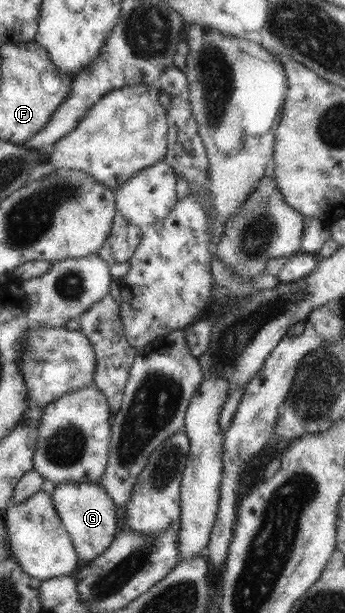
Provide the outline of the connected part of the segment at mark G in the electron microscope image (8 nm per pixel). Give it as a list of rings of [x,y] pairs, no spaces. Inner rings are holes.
[[[64,482],[57,484],[53,494],[50,495],[56,513],[69,533],[81,562],[93,561],[94,558],[101,556],[110,547],[116,535],[120,533],[117,526],[117,508],[101,484]]]

